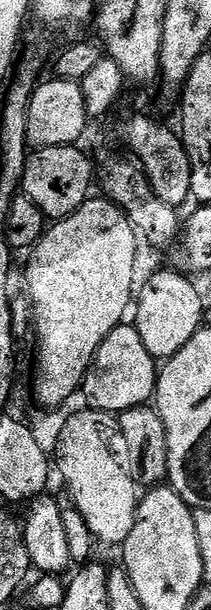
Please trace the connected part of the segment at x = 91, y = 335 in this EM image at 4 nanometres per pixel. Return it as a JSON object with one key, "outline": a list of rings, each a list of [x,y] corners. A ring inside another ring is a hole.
{"outline":[[[89,198],[84,201],[83,206],[78,210],[74,210],[74,214],[57,220],[45,231],[44,236],[36,243],[35,248],[31,249],[28,260],[28,293],[27,299],[30,301],[32,315],[34,317],[34,336],[36,332],[36,348],[40,353],[37,354],[36,360],[40,363],[40,369],[36,372],[36,400],[44,408],[56,408],[59,404],[64,404],[72,395],[81,391],[84,375],[87,374],[88,368],[92,365],[94,354],[98,350],[98,346],[102,346],[102,342],[106,338],[106,334],[110,334],[110,330],[114,330],[119,324],[125,323],[127,314],[134,304],[134,288],[132,292],[132,275],[136,272],[136,240],[138,244],[138,234],[134,230],[134,226],[126,218],[126,214],[118,205],[113,204],[107,198]]]}

